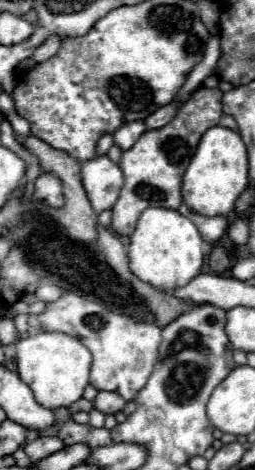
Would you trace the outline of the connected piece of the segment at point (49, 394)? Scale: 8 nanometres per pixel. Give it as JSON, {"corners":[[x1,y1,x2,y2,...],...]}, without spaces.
{"corners":[[41,331,17,341,17,373,23,383,27,383,43,407,69,407,77,399,81,399,83,389,89,383,91,369,91,353,77,339,67,333,57,331]]}

